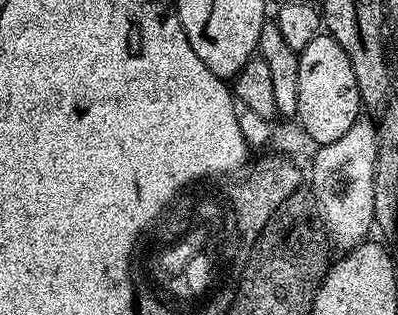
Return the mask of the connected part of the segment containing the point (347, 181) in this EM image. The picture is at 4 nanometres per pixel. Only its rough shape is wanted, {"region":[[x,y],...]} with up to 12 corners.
{"region":[[377,123],[312,158],[310,190],[340,252],[374,226]]}

